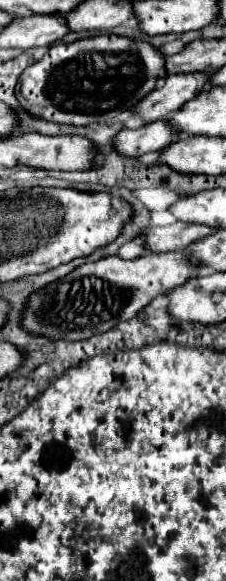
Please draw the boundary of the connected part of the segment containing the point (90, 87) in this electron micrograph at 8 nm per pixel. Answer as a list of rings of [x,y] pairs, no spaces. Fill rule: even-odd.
[[[116,34],[58,44],[20,74],[18,92],[22,98],[18,100],[28,114],[48,122],[84,126],[104,114],[114,118],[138,104],[146,92],[154,90],[158,78],[166,78],[162,76],[162,60],[164,56],[148,42],[136,42]]]

